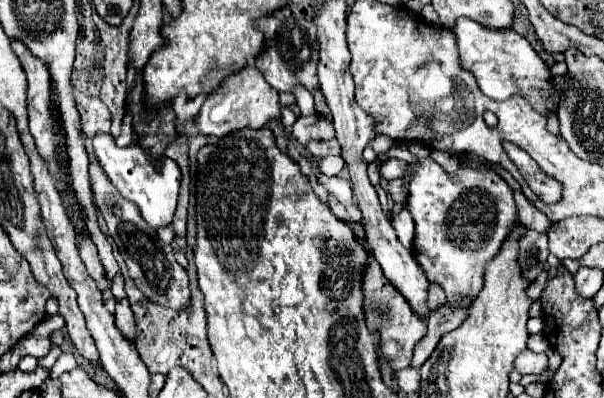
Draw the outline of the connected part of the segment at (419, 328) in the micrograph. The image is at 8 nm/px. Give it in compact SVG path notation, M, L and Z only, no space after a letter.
M370 259L364 277L364 313L370 329L380 329L378 353L388 359L390 367L394 371L412 367L414 347L426 335L426 321L418 321L418 317L414 317L414 311L406 305L406 299L382 277L382 269L378 269L374 259Z

